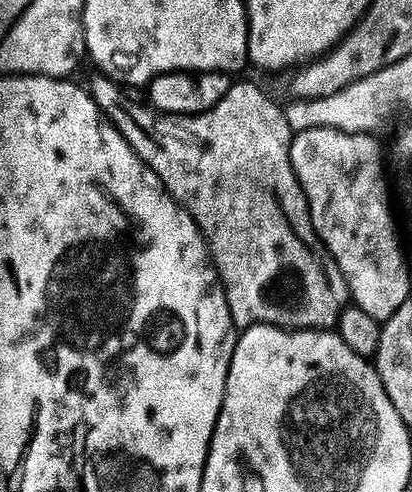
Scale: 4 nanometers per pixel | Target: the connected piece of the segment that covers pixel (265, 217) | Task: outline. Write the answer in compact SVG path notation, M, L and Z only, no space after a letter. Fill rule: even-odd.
M99 72L93 73L93 75L93 78L86 82L86 89L91 94L94 104L98 104L98 108L114 124L114 128L118 128L118 132L122 132L126 144L130 144L130 148L134 148L134 152L138 152L140 159L154 171L158 180L162 180L162 184L168 189L173 200L195 220L200 235L208 244L208 255L211 256L212 263L216 265L216 276L224 289L233 327L243 328L266 324L267 326L277 326L283 330L333 329L340 318L340 313L345 306L349 305L348 285L338 264L330 256L330 252L324 247L322 240L316 235L308 201L298 184L294 168L290 164L290 144L294 132L290 128L290 124L286 124L284 106L281 103L276 103L262 87L255 86L252 82L236 80L226 92L226 96L222 96L222 100L218 100L218 104L214 104L214 108L210 108L206 112L201 114L167 114L161 110L155 110L144 102L134 101L131 93L108 75Z

